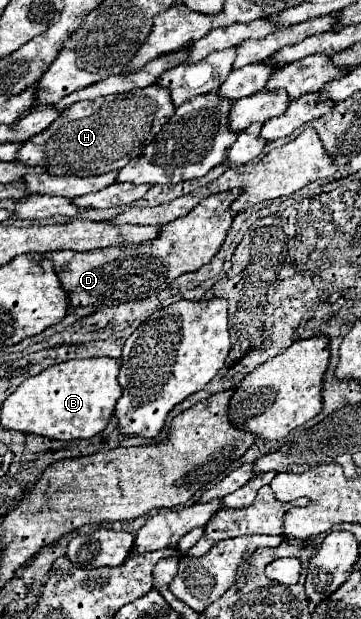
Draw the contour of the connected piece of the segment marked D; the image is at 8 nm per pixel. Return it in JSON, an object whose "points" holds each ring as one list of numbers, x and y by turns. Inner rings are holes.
{"points":[[231,189,213,197,205,197,189,215,167,223,161,235,153,241,145,241,141,245,105,247,85,253,57,251,45,253,45,259,53,261,55,271,65,285,65,291,69,293,71,307,89,305,101,309,157,295,167,289,169,283,179,275,197,271,215,257,235,217,235,213,231,211,231,203,241,193,241,189]]}

